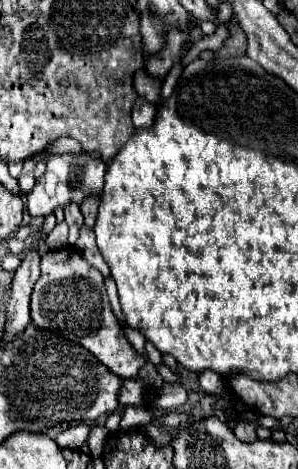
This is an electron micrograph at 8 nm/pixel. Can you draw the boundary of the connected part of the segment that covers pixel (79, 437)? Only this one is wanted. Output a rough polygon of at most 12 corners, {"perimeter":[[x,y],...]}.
{"perimeter":[[91,426],[67,428],[57,436],[61,448],[79,448],[85,444]]}

